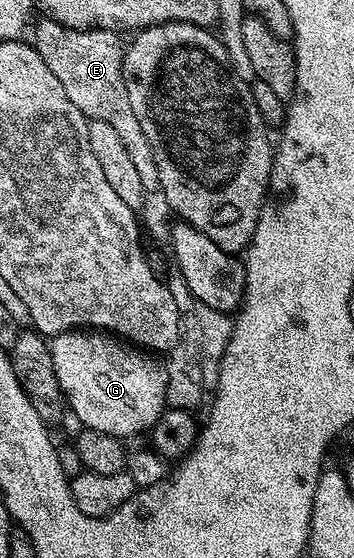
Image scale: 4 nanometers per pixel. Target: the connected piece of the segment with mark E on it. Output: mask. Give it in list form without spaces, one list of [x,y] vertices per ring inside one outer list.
[[[41,18],[33,32],[31,43],[36,48],[39,58],[47,62],[51,74],[59,78],[67,98],[79,106],[79,110],[89,120],[102,120],[110,124],[119,134],[123,146],[131,158],[131,166],[139,174],[139,186],[143,186],[143,202],[139,209],[139,220],[144,231],[153,240],[168,241],[171,227],[171,209],[167,194],[163,194],[159,182],[159,166],[155,166],[155,154],[151,154],[151,142],[143,135],[143,126],[127,102],[127,86],[123,82],[122,37],[105,28],[68,28],[59,22]]]

